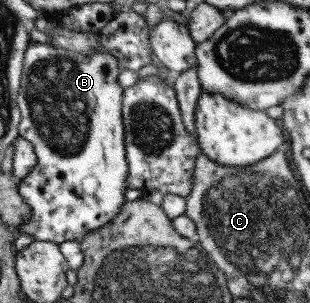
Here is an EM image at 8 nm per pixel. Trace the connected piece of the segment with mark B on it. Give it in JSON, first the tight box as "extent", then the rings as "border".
{"extent":[16,41,130,245],"border":[[[31,41],[19,92],[22,115],[19,134],[34,146],[37,165],[26,179],[18,182],[19,193],[33,208],[33,213],[28,222],[16,229],[17,233],[62,245],[66,241],[84,240],[89,232],[111,224],[123,212],[130,166],[123,116],[125,88],[119,83],[121,71],[119,58],[106,52],[104,47],[92,52],[75,52]]]}

